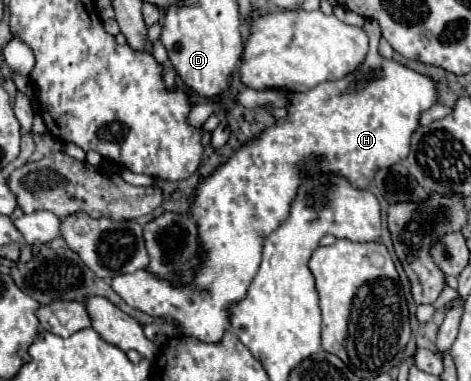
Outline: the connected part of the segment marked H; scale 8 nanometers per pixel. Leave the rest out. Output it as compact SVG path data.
M365 21L363 29L369 37L369 51L359 65L359 71L345 75L341 81L321 83L307 93L295 93L285 119L243 143L223 165L195 187L191 217L197 225L201 265L195 269L193 281L187 285L161 281L147 269L139 269L129 275L115 275L111 287L129 307L143 313L169 313L169 321L175 321L181 331L180 336L193 337L203 343L221 343L229 329L231 305L245 299L247 287L257 275L267 235L289 217L289 207L303 183L301 165L305 165L305 171L311 177L333 173L345 177L355 189L367 189L377 171L401 163L409 155L411 135L419 125L421 113L437 103L437 85L431 77L379 55L377 43L381 39L381 31L375 21Z

